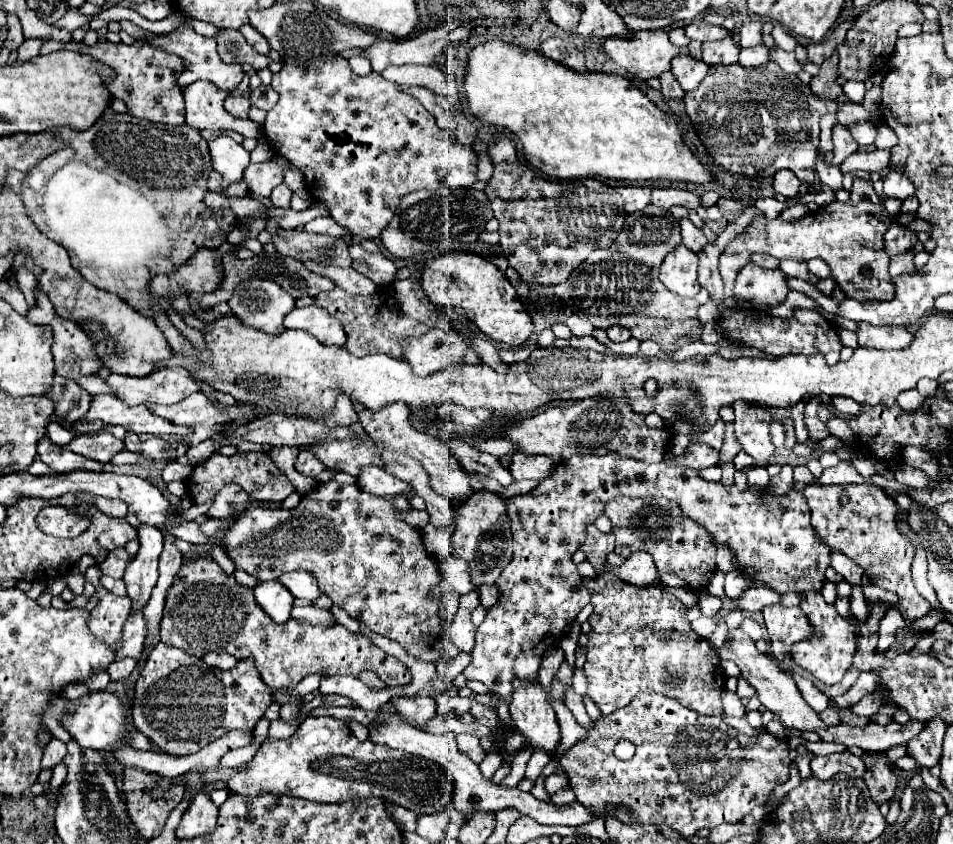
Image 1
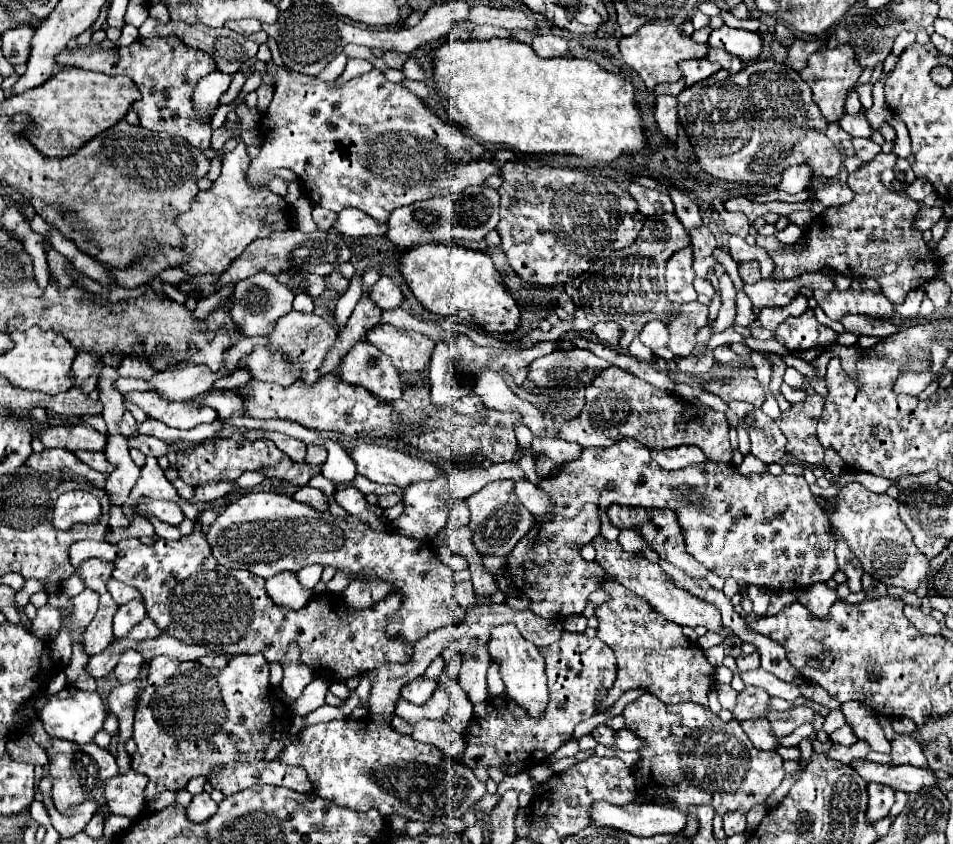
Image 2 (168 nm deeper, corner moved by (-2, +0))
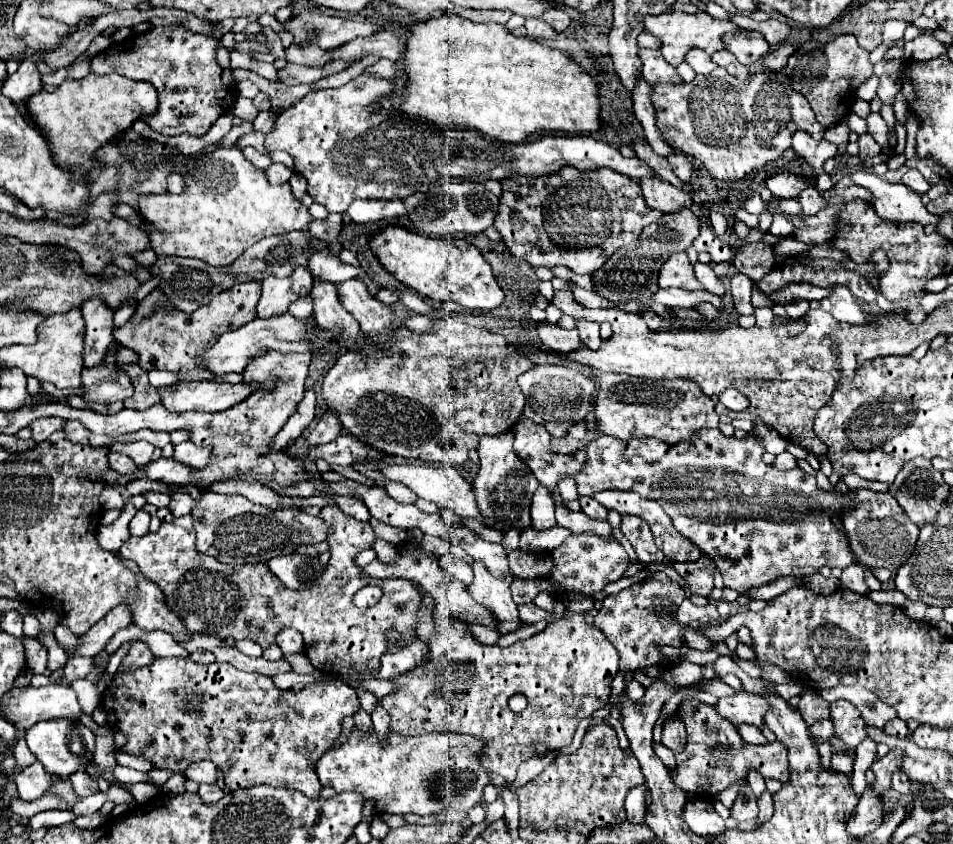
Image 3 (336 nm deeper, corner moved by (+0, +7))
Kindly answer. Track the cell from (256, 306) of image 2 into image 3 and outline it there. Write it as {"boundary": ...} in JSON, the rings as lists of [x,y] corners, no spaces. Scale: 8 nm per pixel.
{"boundary":[[[265,277],[261,281],[263,285],[263,293],[257,305],[257,317],[261,319],[269,319],[275,315],[283,315],[287,313],[289,303],[293,303],[297,299],[297,293],[293,293],[291,289],[291,279],[279,279],[279,277]]]}

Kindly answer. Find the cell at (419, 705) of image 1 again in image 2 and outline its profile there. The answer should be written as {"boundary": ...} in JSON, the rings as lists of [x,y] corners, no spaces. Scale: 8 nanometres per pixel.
{"boundary":[[[417,676],[415,680],[411,680],[409,684],[403,686],[401,696],[413,704],[425,704],[431,698],[431,694],[435,692],[435,688],[437,688],[435,680],[429,680],[425,676]]]}

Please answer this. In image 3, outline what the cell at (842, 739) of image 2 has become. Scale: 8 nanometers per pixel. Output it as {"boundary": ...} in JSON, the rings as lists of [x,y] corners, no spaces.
{"boundary":[[[831,719],[817,721],[817,723],[811,725],[809,729],[811,729],[811,735],[813,735],[815,743],[823,743],[823,741],[829,741],[831,735],[833,735],[833,721],[831,721]]]}

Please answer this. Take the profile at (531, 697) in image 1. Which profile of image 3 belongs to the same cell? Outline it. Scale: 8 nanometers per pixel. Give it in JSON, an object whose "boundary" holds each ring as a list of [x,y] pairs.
{"boundary":[[[473,563],[473,573],[475,573],[475,579],[469,585],[469,593],[477,603],[481,603],[485,609],[497,615],[495,629],[499,631],[499,635],[503,637],[507,633],[517,631],[519,613],[509,591],[511,577],[507,577],[505,581],[499,581],[485,569],[483,563]]]}

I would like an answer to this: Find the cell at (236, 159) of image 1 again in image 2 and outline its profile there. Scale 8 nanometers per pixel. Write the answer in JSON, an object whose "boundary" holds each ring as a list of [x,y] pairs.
{"boundary":[[[245,144],[225,154],[221,176],[211,184],[207,192],[199,192],[191,204],[191,210],[185,214],[177,214],[175,222],[183,232],[183,250],[189,254],[189,260],[177,264],[181,270],[189,274],[221,274],[237,260],[243,250],[259,238],[269,236],[275,230],[291,228],[291,208],[285,198],[275,196],[269,188],[253,188],[247,182],[251,158],[247,156]]]}

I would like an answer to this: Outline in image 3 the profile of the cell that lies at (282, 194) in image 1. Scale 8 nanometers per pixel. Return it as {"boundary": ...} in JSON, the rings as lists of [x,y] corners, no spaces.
{"boundary":[[[271,165],[267,169],[267,179],[271,185],[283,185],[289,181],[289,177],[293,175],[291,169],[287,169],[285,165]]]}

